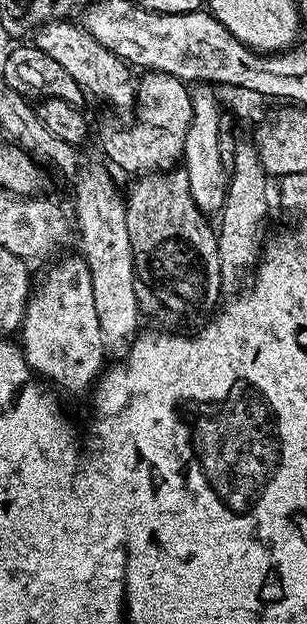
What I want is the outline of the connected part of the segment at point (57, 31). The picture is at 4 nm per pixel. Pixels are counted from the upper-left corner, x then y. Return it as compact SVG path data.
M55 19L53 23L47 23L44 27L36 28L34 32L34 45L42 49L42 53L47 53L53 61L58 61L74 81L78 81L80 88L89 96L101 99L104 103L109 103L112 107L131 108L136 102L137 80L132 79L133 68L125 63L106 45L98 45L94 37L79 22L68 19Z

